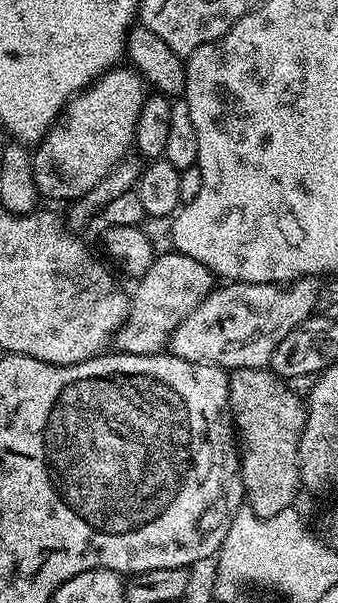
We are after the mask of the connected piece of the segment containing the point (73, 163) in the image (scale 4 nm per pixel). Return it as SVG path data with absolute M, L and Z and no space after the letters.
M130 66L112 68L77 92L50 126L54 156L50 152L33 153L34 181L39 197L73 202L105 178L131 151L136 122L147 95L146 81Z

